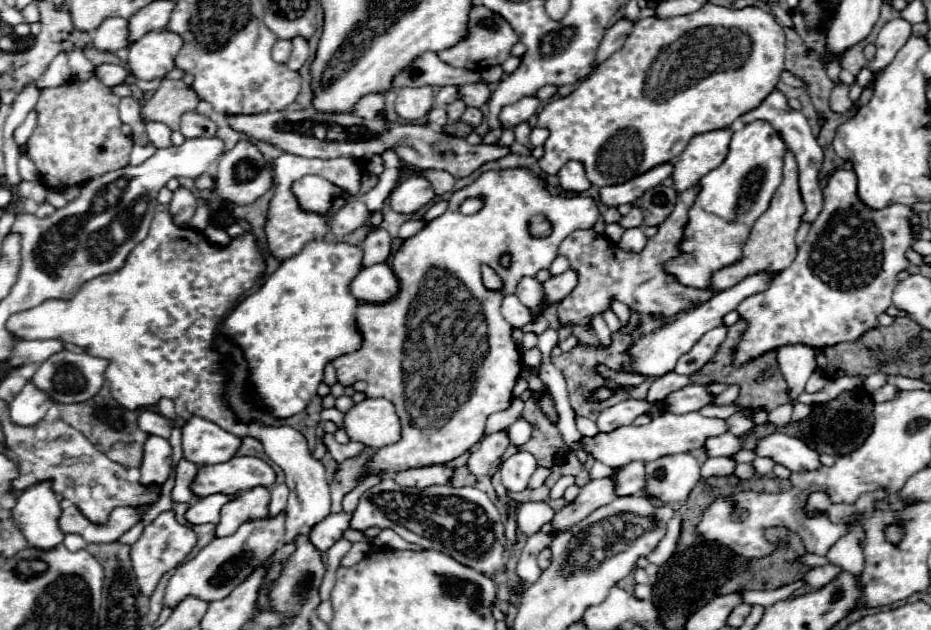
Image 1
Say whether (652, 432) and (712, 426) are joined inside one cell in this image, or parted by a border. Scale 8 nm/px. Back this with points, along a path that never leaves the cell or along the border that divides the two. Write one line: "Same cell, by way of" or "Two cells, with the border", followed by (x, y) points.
Same cell, by way of (682, 436)

